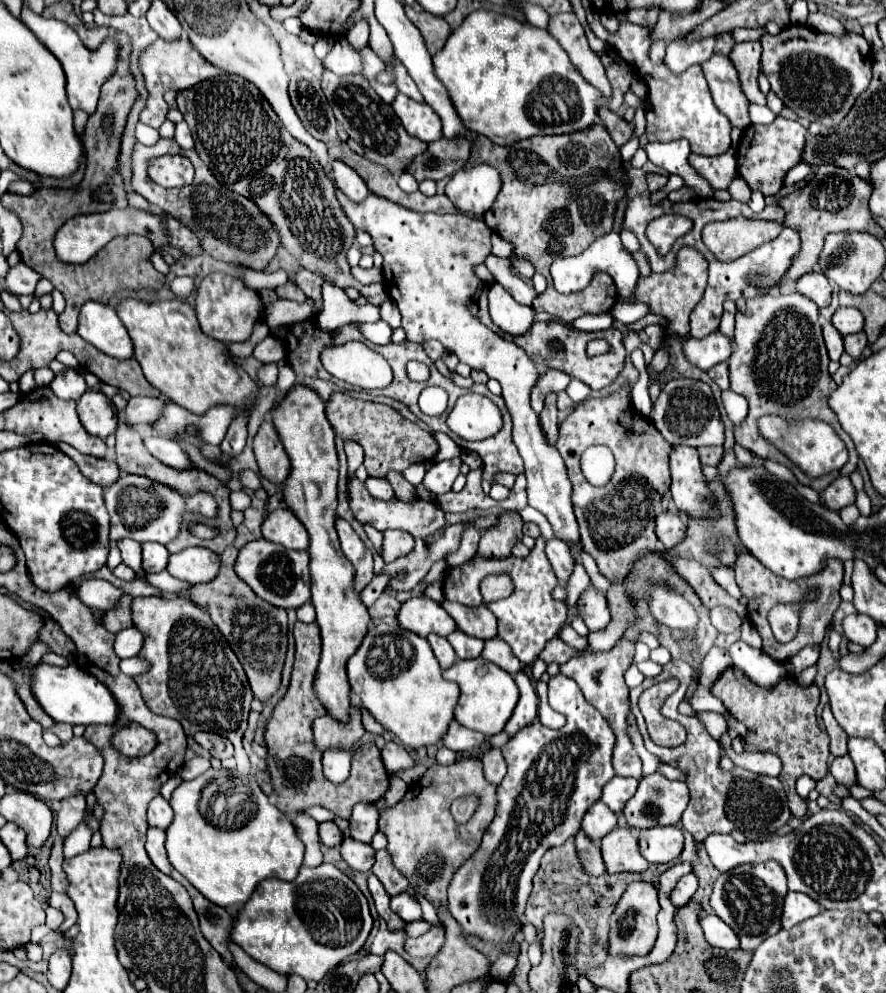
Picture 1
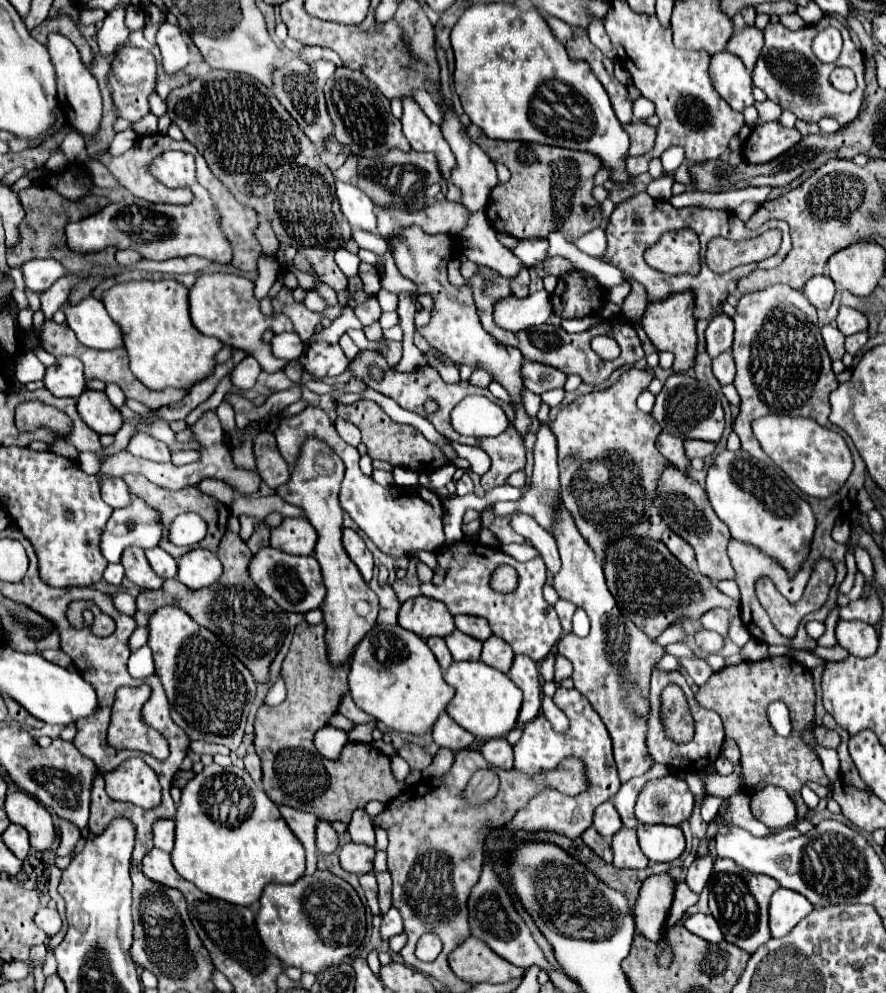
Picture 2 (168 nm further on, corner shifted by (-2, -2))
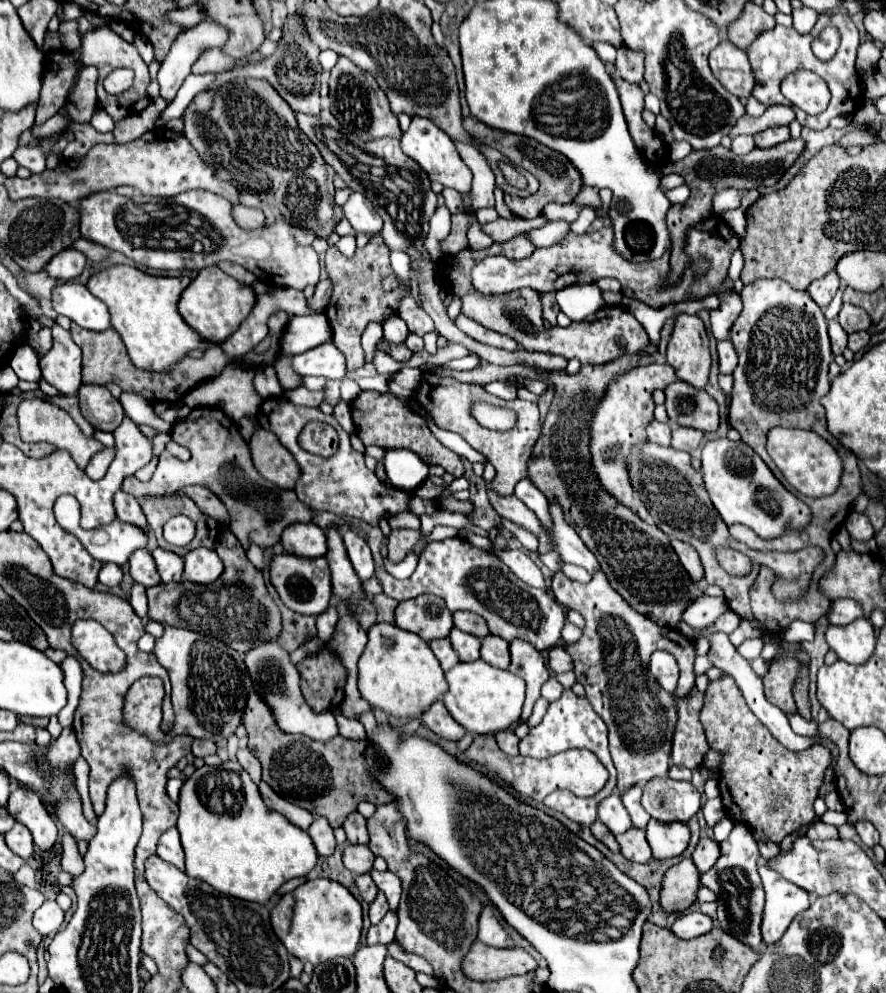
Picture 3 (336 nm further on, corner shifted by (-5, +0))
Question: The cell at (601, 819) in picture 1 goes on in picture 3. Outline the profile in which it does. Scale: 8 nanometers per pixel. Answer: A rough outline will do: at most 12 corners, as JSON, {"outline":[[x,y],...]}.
{"outline":[[618,792],[598,804],[598,818],[612,834],[632,826]]}

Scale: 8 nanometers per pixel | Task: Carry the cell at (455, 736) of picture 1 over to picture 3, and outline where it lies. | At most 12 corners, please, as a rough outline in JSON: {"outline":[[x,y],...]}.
{"outline":[[442,700],[424,714],[426,726],[440,738],[460,740],[466,732],[452,720]]}

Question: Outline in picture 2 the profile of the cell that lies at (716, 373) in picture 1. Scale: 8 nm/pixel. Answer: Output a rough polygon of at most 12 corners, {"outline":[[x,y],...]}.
{"outline":[[731,352],[713,358],[713,374],[721,386],[735,378]]}

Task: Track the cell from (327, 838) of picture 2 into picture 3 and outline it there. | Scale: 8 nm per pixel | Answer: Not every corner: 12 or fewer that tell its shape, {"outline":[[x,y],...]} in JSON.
{"outline":[[318,816],[308,834],[320,856],[332,856],[336,838],[328,820]]}

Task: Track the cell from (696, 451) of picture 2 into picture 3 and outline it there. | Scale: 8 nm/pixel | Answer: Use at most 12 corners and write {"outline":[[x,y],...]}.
{"outline":[[674,428],[672,448],[692,452],[704,432]]}

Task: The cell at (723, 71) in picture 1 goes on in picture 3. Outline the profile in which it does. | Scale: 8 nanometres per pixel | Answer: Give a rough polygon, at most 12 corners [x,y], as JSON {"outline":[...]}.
{"outline":[[722,40],[710,68],[738,98],[752,94],[754,76],[744,50]]}

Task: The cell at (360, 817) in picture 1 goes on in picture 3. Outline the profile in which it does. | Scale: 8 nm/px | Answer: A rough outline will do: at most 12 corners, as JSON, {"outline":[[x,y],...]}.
{"outline":[[352,812],[344,822],[352,844],[368,844],[366,818]]}

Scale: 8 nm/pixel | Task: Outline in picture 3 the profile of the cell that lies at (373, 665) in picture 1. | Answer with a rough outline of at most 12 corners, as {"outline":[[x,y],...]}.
{"outline":[[374,624],[358,690],[396,718],[448,692],[420,636]]}

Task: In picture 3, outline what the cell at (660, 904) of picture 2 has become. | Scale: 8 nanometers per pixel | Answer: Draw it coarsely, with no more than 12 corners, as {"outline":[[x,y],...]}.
{"outline":[[684,858],[662,880],[660,908],[682,912],[696,902],[700,872]]}

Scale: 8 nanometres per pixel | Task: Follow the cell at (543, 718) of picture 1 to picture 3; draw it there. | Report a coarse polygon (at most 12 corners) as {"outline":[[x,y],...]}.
{"outline":[[540,698],[534,704],[534,712],[528,718],[528,726],[544,718],[548,710],[548,700]]}

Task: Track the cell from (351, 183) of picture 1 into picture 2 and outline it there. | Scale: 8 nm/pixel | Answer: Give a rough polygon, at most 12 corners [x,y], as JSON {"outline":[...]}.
{"outline":[[337,182],[337,198],[353,228],[375,230],[373,202],[355,184]]}

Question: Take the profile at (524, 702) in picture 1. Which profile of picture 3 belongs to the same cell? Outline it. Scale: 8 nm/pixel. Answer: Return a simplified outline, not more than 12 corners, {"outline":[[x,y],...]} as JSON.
{"outline":[[512,640],[510,672],[526,682],[522,720],[528,720],[550,678],[544,656]]}

